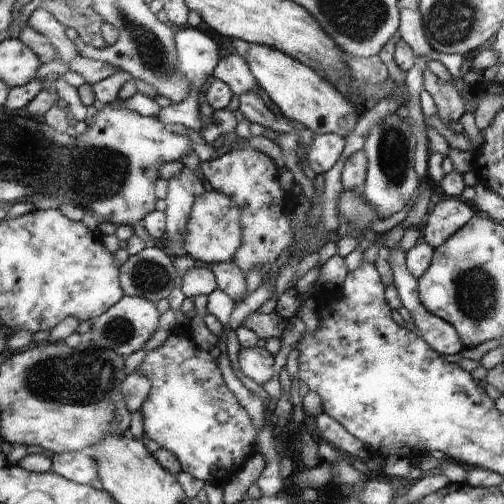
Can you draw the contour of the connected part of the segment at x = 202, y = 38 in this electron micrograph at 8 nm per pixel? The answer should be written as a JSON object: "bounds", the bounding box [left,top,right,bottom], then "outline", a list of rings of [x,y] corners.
{"bounds":[177,27,218,88],"outline":[[[192,27],[179,28],[177,34],[177,66],[198,88],[212,76],[214,66],[218,64],[218,46],[204,32],[192,30]]]}

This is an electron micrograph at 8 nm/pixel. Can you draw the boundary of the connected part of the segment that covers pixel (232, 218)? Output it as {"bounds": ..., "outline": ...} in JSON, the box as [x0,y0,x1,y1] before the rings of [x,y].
{"bounds":[183,189,242,266],"outline":[[[217,189],[204,191],[195,198],[188,213],[183,230],[183,246],[187,254],[195,261],[200,260],[206,266],[233,260],[233,254],[242,242],[242,227],[239,222],[239,206],[223,192]]]}

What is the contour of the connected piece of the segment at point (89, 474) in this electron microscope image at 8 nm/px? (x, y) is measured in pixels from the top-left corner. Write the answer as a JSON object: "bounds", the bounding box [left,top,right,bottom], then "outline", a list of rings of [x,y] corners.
{"bounds":[51,451,97,484],"outline":[[[88,451],[53,454],[51,461],[51,471],[66,477],[69,481],[90,484],[97,478],[95,460]]]}

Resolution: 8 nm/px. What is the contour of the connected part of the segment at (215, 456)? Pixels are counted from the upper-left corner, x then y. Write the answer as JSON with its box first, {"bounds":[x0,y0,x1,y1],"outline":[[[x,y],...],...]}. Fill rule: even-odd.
{"bounds":[134,321,257,486],"outline":[[[185,321],[176,325],[161,346],[147,352],[134,372],[144,375],[151,382],[150,392],[141,408],[146,436],[154,440],[160,448],[172,452],[180,462],[182,471],[192,474],[202,482],[221,482],[225,486],[250,456],[256,442],[257,428],[249,412],[246,412],[225,380],[222,380],[221,368],[216,368],[214,359],[206,349],[194,344],[190,323]]]}

